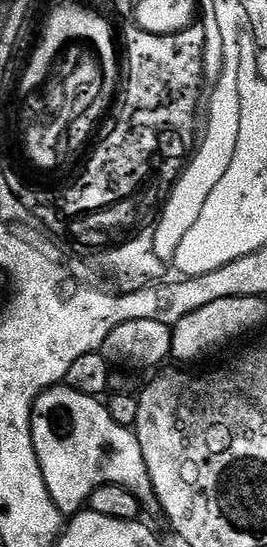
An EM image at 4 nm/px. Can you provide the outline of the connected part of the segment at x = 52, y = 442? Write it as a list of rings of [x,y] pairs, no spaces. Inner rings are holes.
[[[66,386],[47,389],[31,405],[31,437],[45,490],[49,492],[49,498],[64,517],[70,518],[76,515],[86,505],[88,498],[91,497],[91,491],[102,484],[125,486],[139,499],[140,505],[156,503],[145,458],[141,454],[141,442],[132,429],[117,426],[117,422],[113,422],[102,399],[86,396]]]

